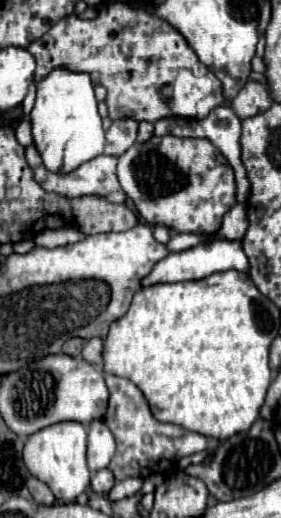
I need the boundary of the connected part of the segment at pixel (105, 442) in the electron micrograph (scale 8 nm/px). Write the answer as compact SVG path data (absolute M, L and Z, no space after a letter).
M92 420L88 424L88 468L90 472L98 472L106 468L114 456L116 442L112 432L106 428L102 420Z

